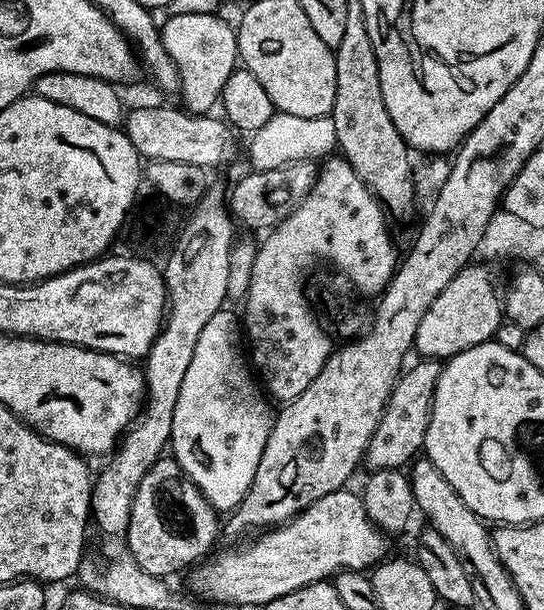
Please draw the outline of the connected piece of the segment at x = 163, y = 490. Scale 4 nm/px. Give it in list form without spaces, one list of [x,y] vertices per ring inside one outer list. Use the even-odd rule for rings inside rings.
[[[173,458],[158,460],[148,470],[148,474],[144,474],[144,478],[140,478],[140,486],[136,490],[136,498],[132,502],[132,514],[124,541],[125,547],[127,549],[130,547],[129,559],[138,563],[140,570],[159,578],[167,578],[166,576],[172,575],[173,572],[184,571],[183,573],[185,573],[211,551],[209,548],[213,546],[218,532],[220,536],[219,513],[215,512],[212,505],[206,501],[201,490],[182,473],[181,466]]]

